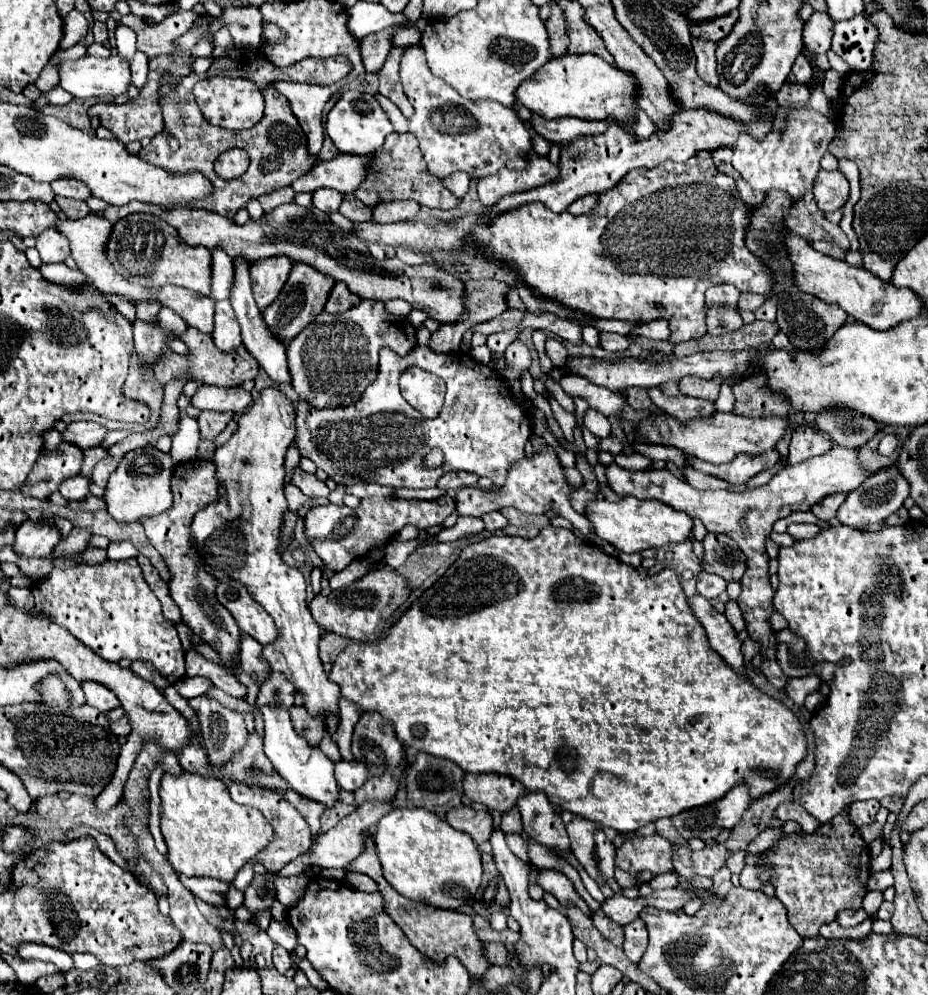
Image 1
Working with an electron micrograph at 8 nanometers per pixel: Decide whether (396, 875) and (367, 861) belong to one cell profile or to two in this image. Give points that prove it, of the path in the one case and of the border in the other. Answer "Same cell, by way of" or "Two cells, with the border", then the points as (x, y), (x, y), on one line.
Two cells, with the border (372, 837), (381, 867), (383, 868), (383, 875), (401, 895), (415, 901), (424, 901), (435, 907), (454, 910)

